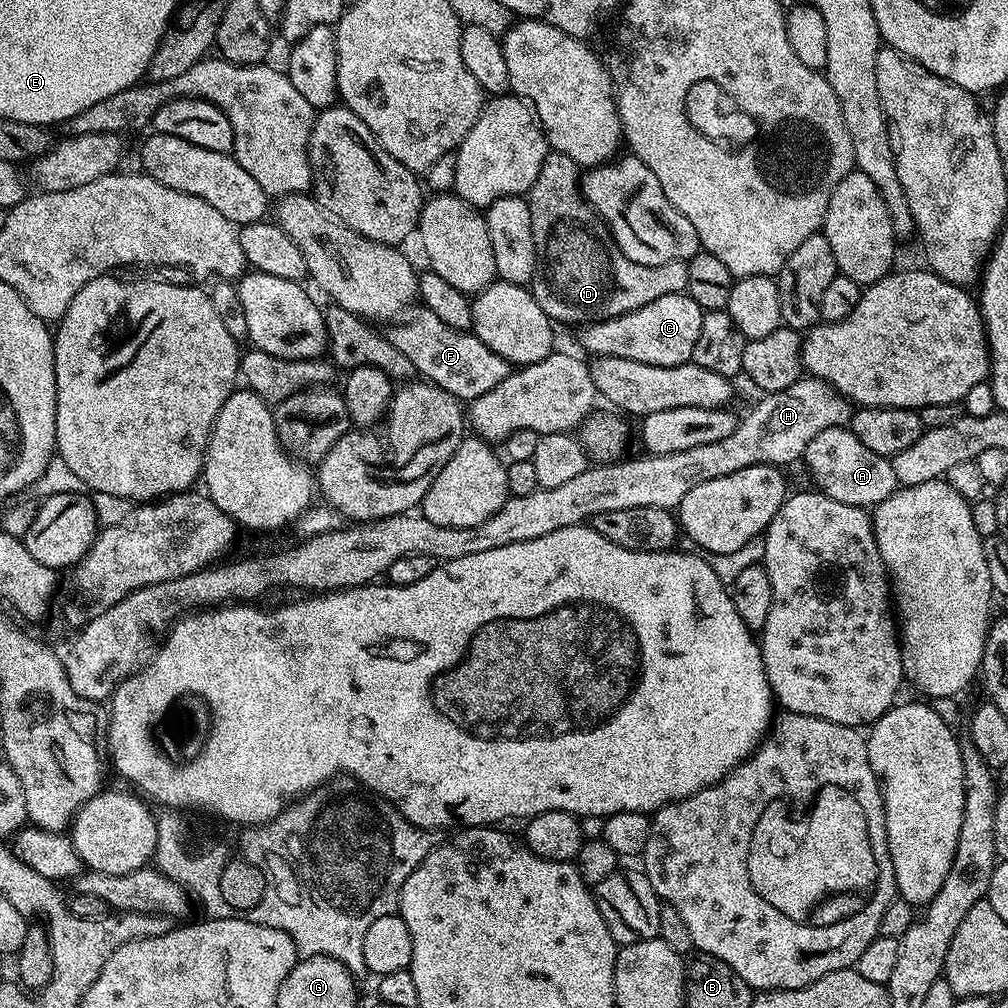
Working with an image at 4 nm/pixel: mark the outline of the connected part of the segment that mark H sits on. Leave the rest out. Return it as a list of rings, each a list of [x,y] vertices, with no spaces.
[[[801,378],[792,386],[786,386],[781,392],[769,392],[759,397],[761,400],[749,410],[745,416],[739,417],[734,434],[721,438],[719,442],[706,442],[706,446],[690,446],[690,450],[678,450],[674,454],[639,454],[633,460],[621,459],[610,464],[597,463],[582,474],[577,474],[570,482],[553,488],[537,488],[534,494],[522,494],[522,516],[532,520],[528,530],[518,534],[518,542],[526,542],[530,538],[542,538],[542,534],[550,534],[554,530],[562,530],[566,526],[583,524],[591,521],[593,516],[606,514],[606,510],[634,510],[638,506],[654,506],[669,510],[679,509],[682,498],[694,490],[694,486],[702,486],[702,482],[710,482],[714,478],[726,478],[726,474],[734,474],[734,470],[746,470],[746,466],[759,464],[775,464],[785,466],[799,461],[811,439],[827,427],[847,425],[852,419],[853,405],[845,400],[839,392],[835,392],[824,380]]]

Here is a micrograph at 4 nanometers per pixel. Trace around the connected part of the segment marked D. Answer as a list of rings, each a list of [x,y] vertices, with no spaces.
[[[549,151],[548,157],[542,162],[542,170],[538,170],[538,178],[534,178],[534,186],[526,194],[526,199],[530,206],[530,226],[536,224],[534,246],[540,244],[540,258],[537,260],[540,272],[534,270],[530,291],[534,299],[540,296],[538,306],[544,304],[542,310],[557,325],[599,324],[601,320],[638,310],[654,302],[654,298],[662,298],[675,292],[687,293],[688,265],[685,261],[662,262],[662,266],[642,266],[638,262],[630,262],[630,258],[622,254],[607,227],[585,200],[582,169],[574,162],[574,158],[566,158],[566,154],[561,152]]]

